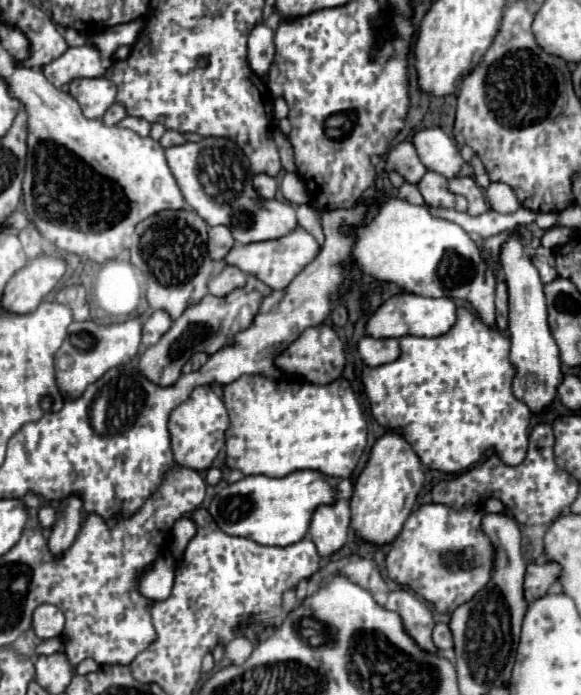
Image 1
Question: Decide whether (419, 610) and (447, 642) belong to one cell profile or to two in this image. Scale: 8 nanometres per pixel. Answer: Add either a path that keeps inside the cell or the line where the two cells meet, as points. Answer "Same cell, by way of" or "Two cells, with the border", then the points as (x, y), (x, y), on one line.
Two cells, with the border (437, 623), (432, 634), (432, 638), (434, 644), (439, 648), (440, 652)

